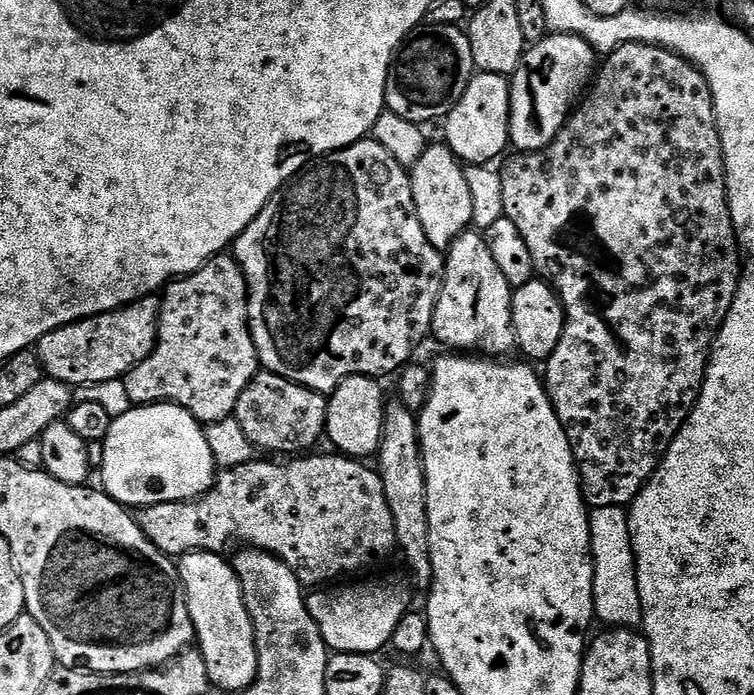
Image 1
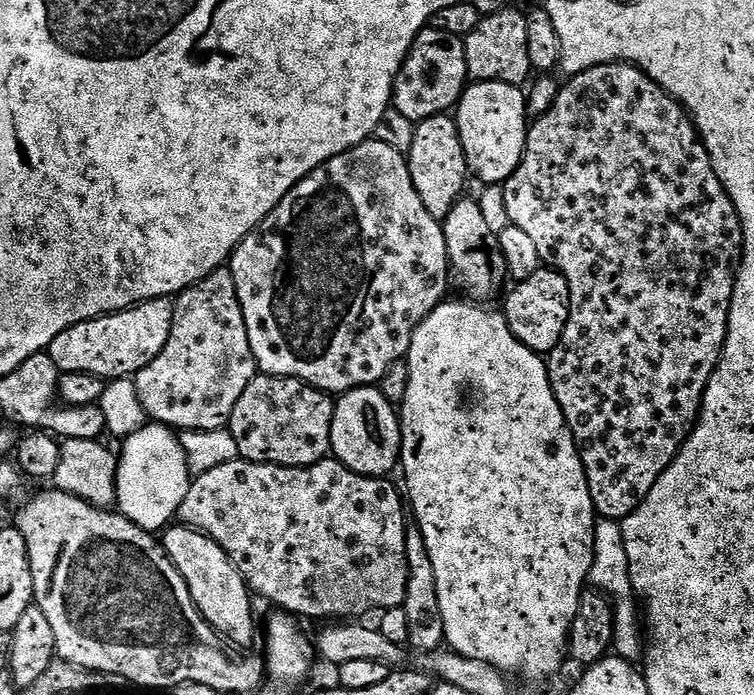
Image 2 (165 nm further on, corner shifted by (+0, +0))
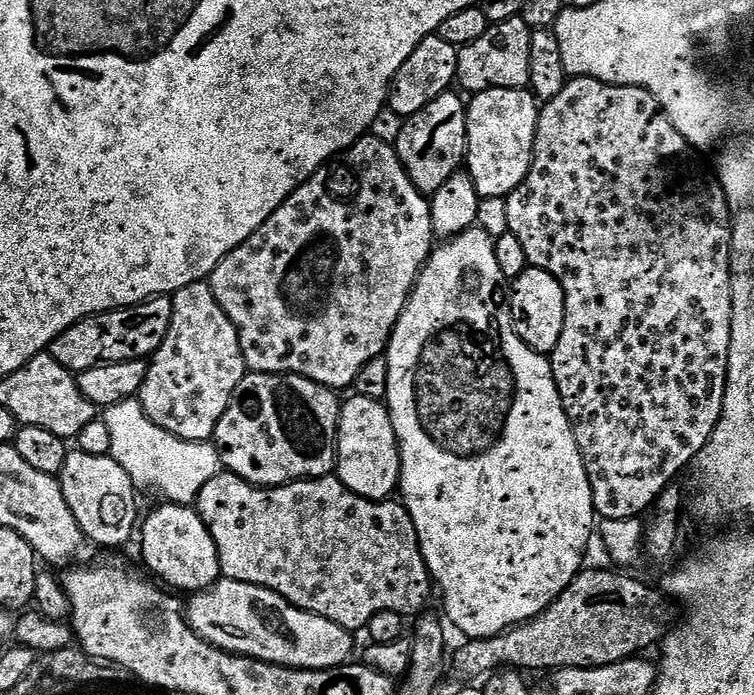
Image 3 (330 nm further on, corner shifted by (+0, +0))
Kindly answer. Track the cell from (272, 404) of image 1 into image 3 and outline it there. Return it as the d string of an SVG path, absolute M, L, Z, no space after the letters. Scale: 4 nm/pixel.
M249 371L242 378L240 385L234 390L230 406L226 410L226 414L222 414L222 418L216 427L214 443L220 455L221 465L227 471L234 473L238 478L242 478L251 484L256 484L259 488L277 488L283 484L293 484L296 480L317 480L323 476L333 475L336 470L336 435L338 434L340 405L342 403L341 397L338 398L336 396L339 395L333 389L322 386L305 376L290 376L283 372Z

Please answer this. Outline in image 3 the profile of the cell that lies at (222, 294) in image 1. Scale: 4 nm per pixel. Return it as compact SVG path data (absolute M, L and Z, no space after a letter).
M197 282L182 290L171 293L172 321L170 330L157 352L150 357L146 382L140 387L138 397L144 413L162 430L174 434L183 440L211 441L216 435L216 427L226 414L232 401L232 395L246 374L244 351L238 338L234 322L222 310L218 298L214 298L212 285Z

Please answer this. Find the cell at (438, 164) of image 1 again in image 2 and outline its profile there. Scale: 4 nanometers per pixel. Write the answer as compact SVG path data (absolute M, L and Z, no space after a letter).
M445 114L419 121L406 159L414 190L418 190L418 198L422 198L422 206L430 210L435 220L443 221L456 201L465 195L464 179L469 179L470 176L455 119Z

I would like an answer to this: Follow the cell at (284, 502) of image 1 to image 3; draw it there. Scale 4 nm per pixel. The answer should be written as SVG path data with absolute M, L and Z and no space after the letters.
M221 470L202 486L194 507L206 530L210 530L210 538L214 538L220 571L225 577L274 590L294 606L330 618L330 622L356 634L359 628L367 629L370 618L379 612L415 617L427 609L424 607L428 599L434 596L434 581L422 558L418 530L414 530L403 503L394 501L356 496L335 474L317 480L296 480L277 488L259 488Z

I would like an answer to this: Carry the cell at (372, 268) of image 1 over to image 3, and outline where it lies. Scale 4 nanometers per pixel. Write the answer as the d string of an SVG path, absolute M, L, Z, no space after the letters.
M365 134L345 148L339 156L322 165L305 184L299 184L286 198L286 202L282 202L282 206L278 206L278 210L274 210L274 214L270 214L270 218L266 218L266 222L262 222L262 226L254 230L254 234L250 234L246 242L239 244L212 271L210 283L214 298L218 298L222 310L238 330L244 362L251 371L283 372L290 376L305 376L333 390L351 389L358 378L358 370L362 370L362 366L366 366L370 358L378 358L387 353L392 331L396 329L398 318L404 313L404 307L408 305L416 288L420 271L424 269L424 264L433 251L434 233L430 222L429 197L414 186L393 145L382 142L371 134Z

